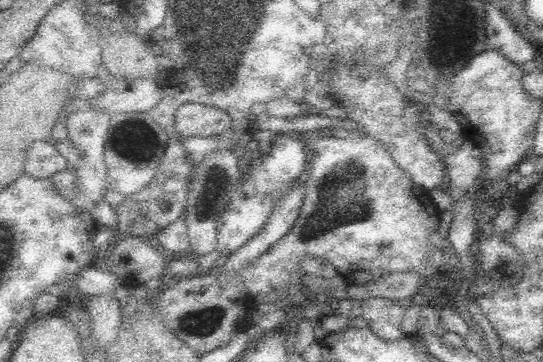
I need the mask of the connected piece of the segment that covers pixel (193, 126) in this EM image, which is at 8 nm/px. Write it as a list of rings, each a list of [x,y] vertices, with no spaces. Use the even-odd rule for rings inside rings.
[[[186,103],[177,109],[173,124],[180,138],[186,136],[224,136],[232,125],[232,118],[218,108]]]

